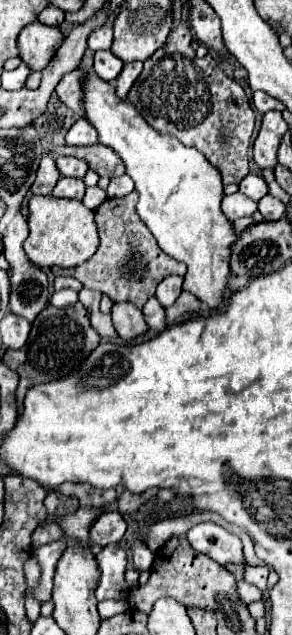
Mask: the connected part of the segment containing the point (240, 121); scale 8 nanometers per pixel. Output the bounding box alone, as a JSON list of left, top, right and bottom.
[126,23,254,185]

